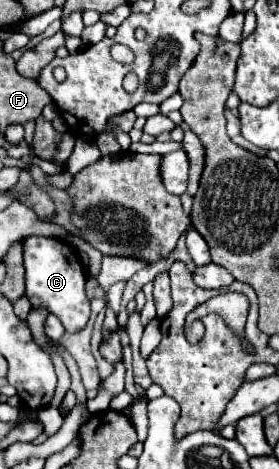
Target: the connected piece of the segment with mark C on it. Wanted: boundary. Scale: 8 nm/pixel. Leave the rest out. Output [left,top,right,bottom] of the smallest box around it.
[23,236,89,332]

